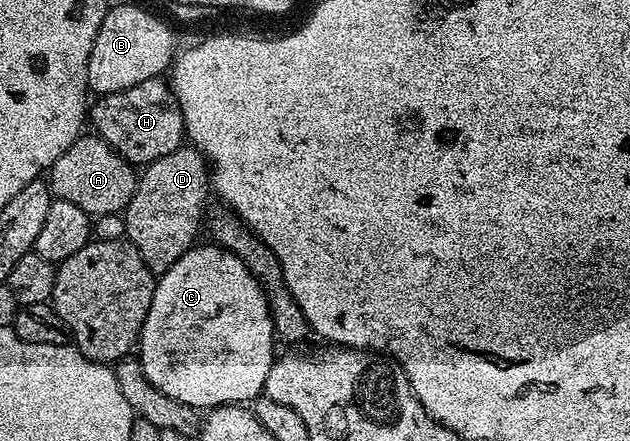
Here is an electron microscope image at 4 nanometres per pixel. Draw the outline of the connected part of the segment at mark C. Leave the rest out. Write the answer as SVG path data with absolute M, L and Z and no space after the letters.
M196 245L191 247L172 267L158 276L153 301L149 305L149 313L145 317L145 325L141 329L137 344L137 358L149 385L153 385L153 389L161 389L161 393L165 393L165 397L173 397L173 401L181 401L196 409L250 404L258 395L263 394L265 377L269 377L269 369L274 365L277 358L277 350L275 351L277 340L271 320L271 310L267 304L267 292L255 279L254 273L247 268L246 263L238 259L232 251L227 251L218 245L210 246Z

